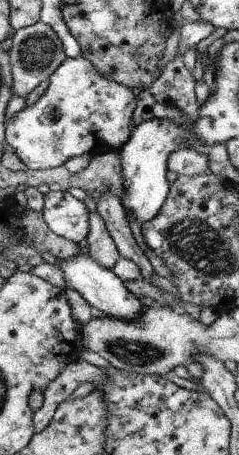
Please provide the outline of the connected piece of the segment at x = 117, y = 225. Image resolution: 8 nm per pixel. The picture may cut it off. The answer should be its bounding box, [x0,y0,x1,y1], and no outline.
[96,192,155,284]

